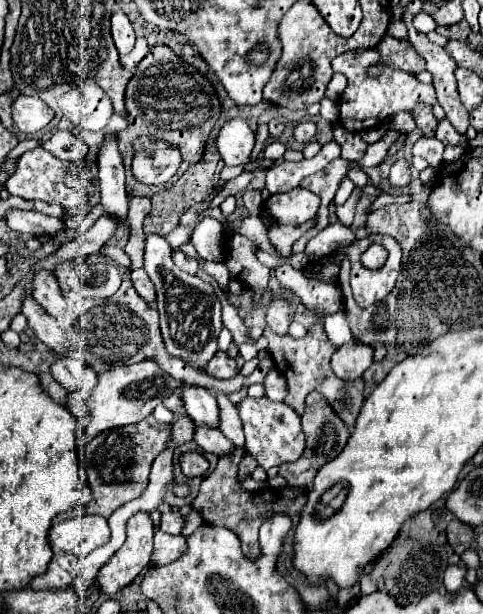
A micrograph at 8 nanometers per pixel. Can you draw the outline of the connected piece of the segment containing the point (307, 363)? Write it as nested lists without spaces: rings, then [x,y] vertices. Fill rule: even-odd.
[[[315,323],[307,337],[301,339],[301,341],[293,341],[291,337],[279,337],[275,335],[269,327],[265,327],[263,335],[267,337],[269,341],[269,353],[277,365],[277,369],[285,375],[287,379],[287,387],[289,387],[289,395],[285,397],[285,403],[289,407],[293,407],[299,415],[303,415],[305,411],[305,397],[311,393],[311,391],[319,391],[327,403],[335,409],[335,413],[345,421],[347,427],[353,427],[355,425],[355,419],[361,411],[361,405],[363,405],[363,379],[355,379],[355,381],[343,381],[343,379],[337,379],[333,369],[331,369],[331,355],[335,353],[335,345],[329,343],[325,331],[323,331],[323,323]]]

